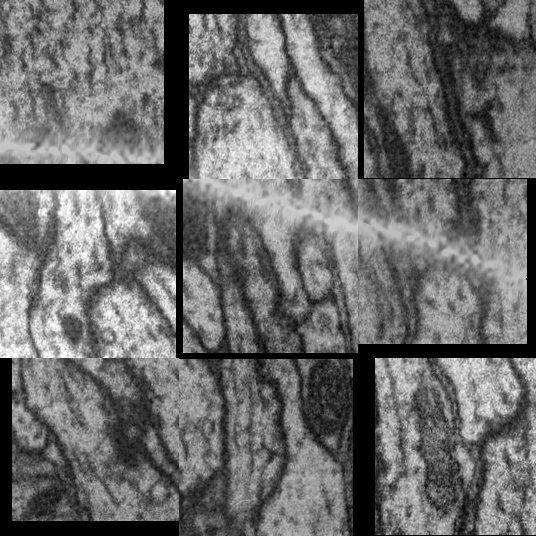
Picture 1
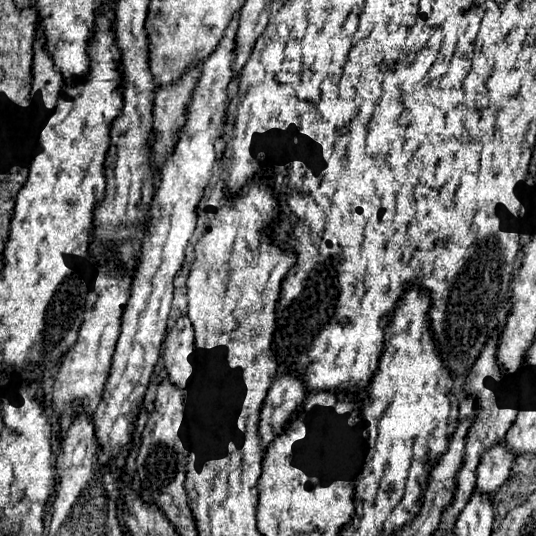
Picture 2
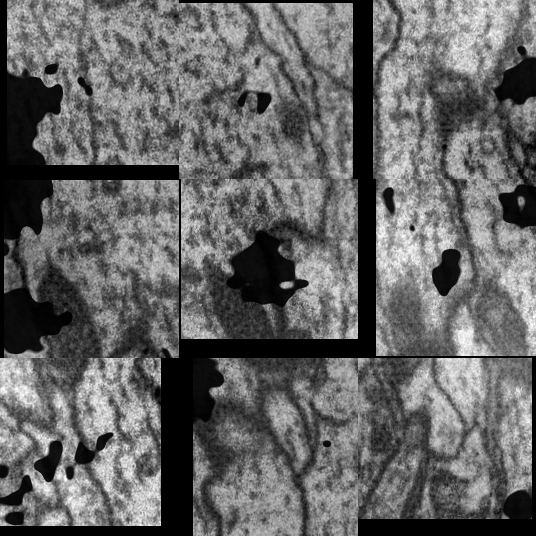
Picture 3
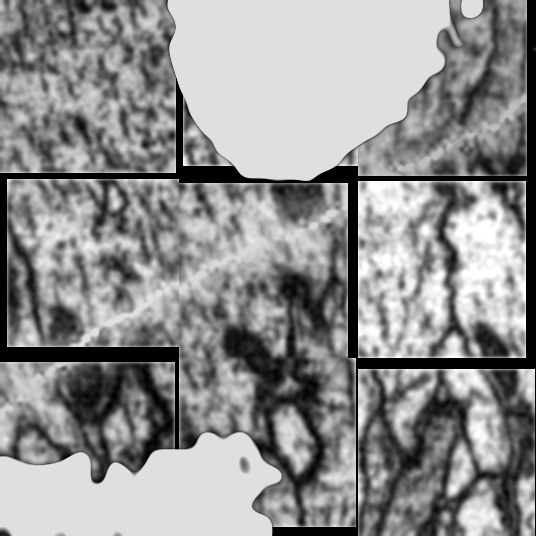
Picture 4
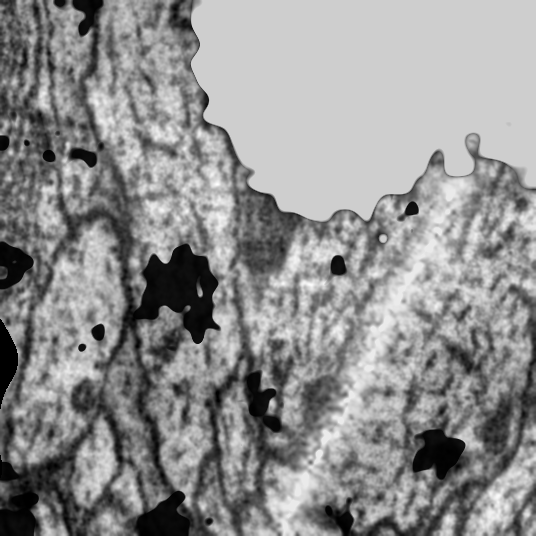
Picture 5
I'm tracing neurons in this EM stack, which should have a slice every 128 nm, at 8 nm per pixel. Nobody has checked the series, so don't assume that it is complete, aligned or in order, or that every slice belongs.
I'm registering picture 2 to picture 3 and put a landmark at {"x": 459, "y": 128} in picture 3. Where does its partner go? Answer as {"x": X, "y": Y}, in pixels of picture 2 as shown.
{"x": 83, "y": 147}

